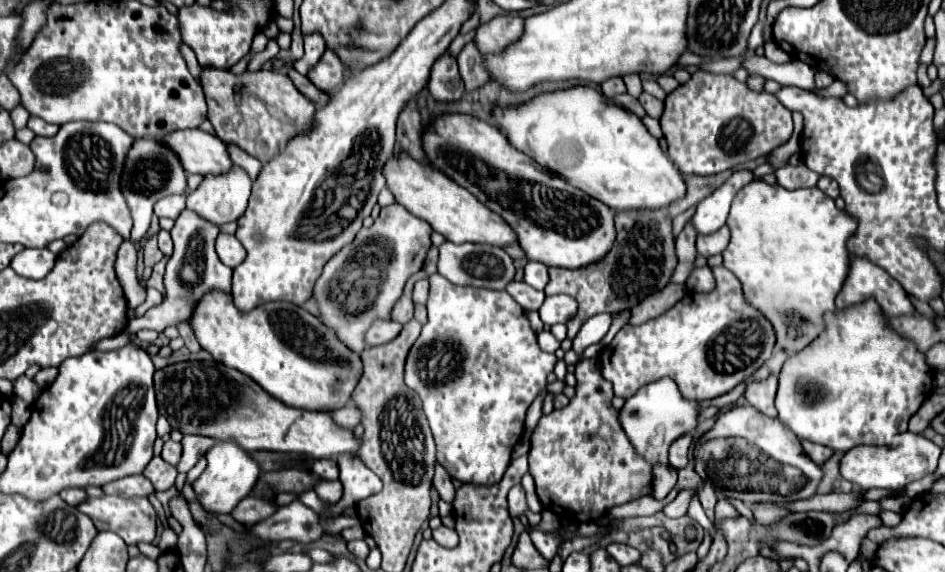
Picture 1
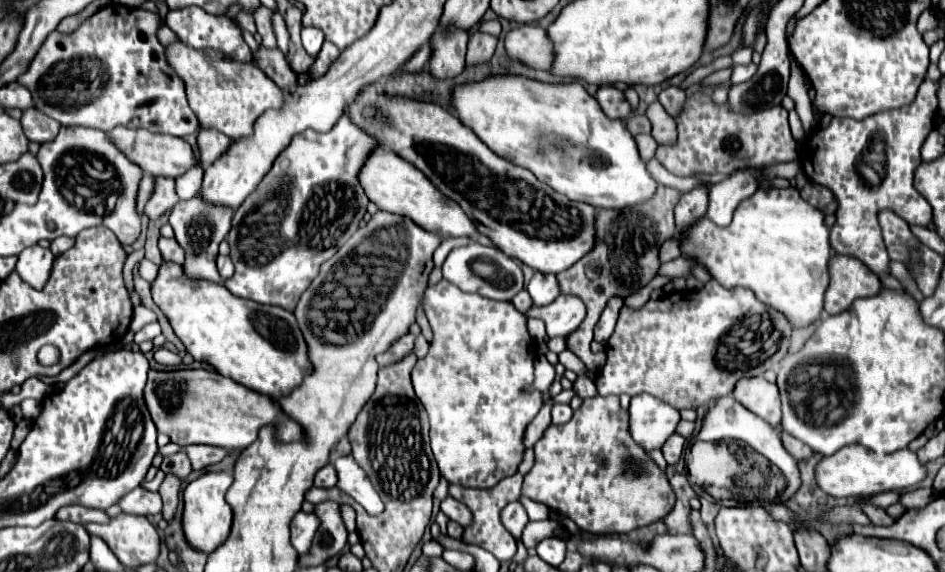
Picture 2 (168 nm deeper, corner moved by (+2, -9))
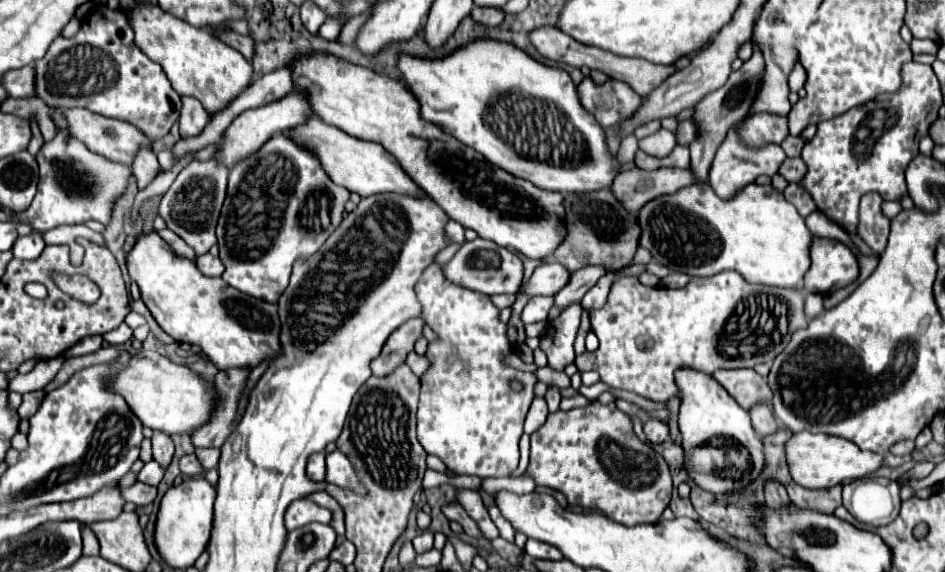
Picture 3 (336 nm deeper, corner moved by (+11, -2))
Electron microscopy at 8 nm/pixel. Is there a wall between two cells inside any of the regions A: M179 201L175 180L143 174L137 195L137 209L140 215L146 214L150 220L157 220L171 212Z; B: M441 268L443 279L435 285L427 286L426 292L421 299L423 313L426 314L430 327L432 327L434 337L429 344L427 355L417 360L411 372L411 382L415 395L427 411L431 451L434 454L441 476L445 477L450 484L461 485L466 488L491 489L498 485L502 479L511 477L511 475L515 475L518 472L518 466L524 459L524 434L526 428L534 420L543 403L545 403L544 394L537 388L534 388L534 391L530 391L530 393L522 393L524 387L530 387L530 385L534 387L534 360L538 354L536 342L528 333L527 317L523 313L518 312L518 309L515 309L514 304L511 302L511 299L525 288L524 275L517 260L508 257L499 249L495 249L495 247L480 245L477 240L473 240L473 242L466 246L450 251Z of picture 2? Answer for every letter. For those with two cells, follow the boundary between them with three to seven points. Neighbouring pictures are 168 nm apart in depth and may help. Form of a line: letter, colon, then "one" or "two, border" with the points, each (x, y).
A: two, border (154, 177), (153, 189), (149, 194), (149, 199), (144, 204), (143, 213)
B: two, border (443, 279), (446, 278), (466, 292), (474, 292), (488, 298), (510, 302)

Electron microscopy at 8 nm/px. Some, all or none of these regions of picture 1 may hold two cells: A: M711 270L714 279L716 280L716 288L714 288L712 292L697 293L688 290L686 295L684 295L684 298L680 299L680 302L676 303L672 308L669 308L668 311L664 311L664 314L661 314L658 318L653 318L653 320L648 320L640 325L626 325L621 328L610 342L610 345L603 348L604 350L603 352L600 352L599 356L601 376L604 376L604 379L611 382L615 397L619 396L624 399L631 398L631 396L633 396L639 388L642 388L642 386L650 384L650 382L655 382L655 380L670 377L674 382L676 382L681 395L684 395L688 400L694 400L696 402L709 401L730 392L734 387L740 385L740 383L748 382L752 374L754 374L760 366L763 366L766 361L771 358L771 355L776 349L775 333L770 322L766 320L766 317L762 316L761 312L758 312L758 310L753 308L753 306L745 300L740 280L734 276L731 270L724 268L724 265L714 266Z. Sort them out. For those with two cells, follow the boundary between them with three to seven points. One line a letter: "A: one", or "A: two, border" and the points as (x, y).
A: one

